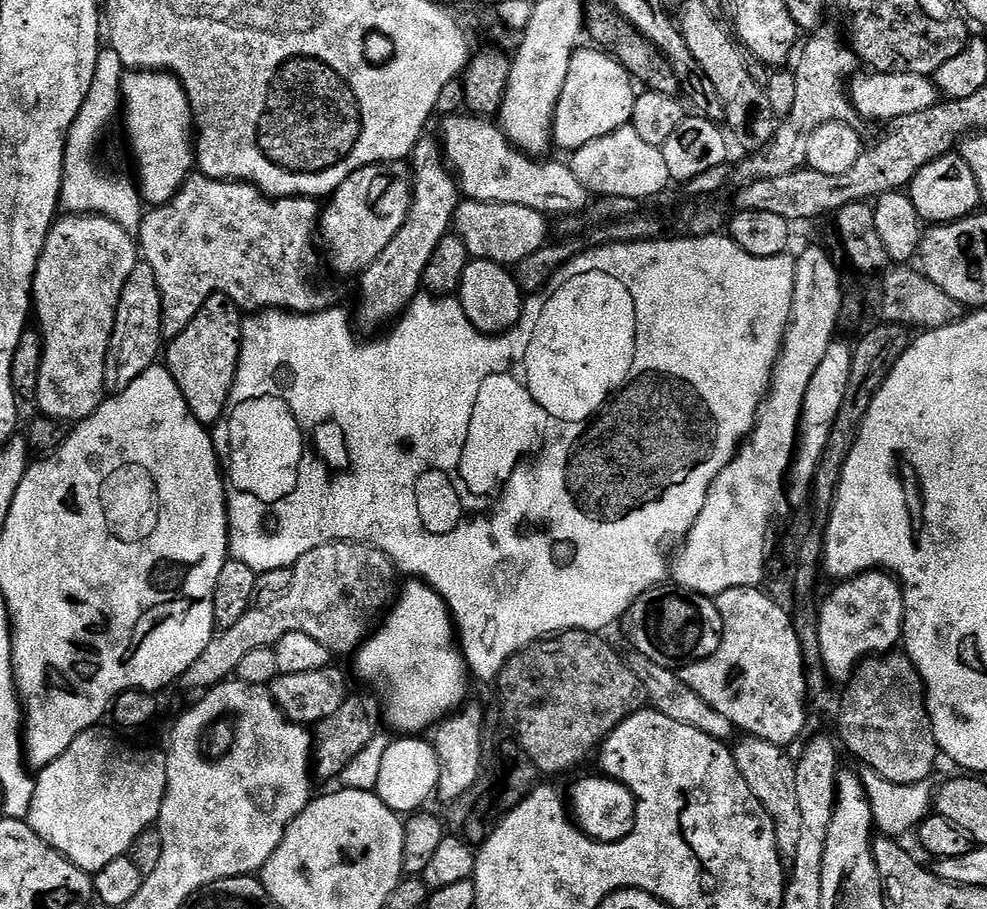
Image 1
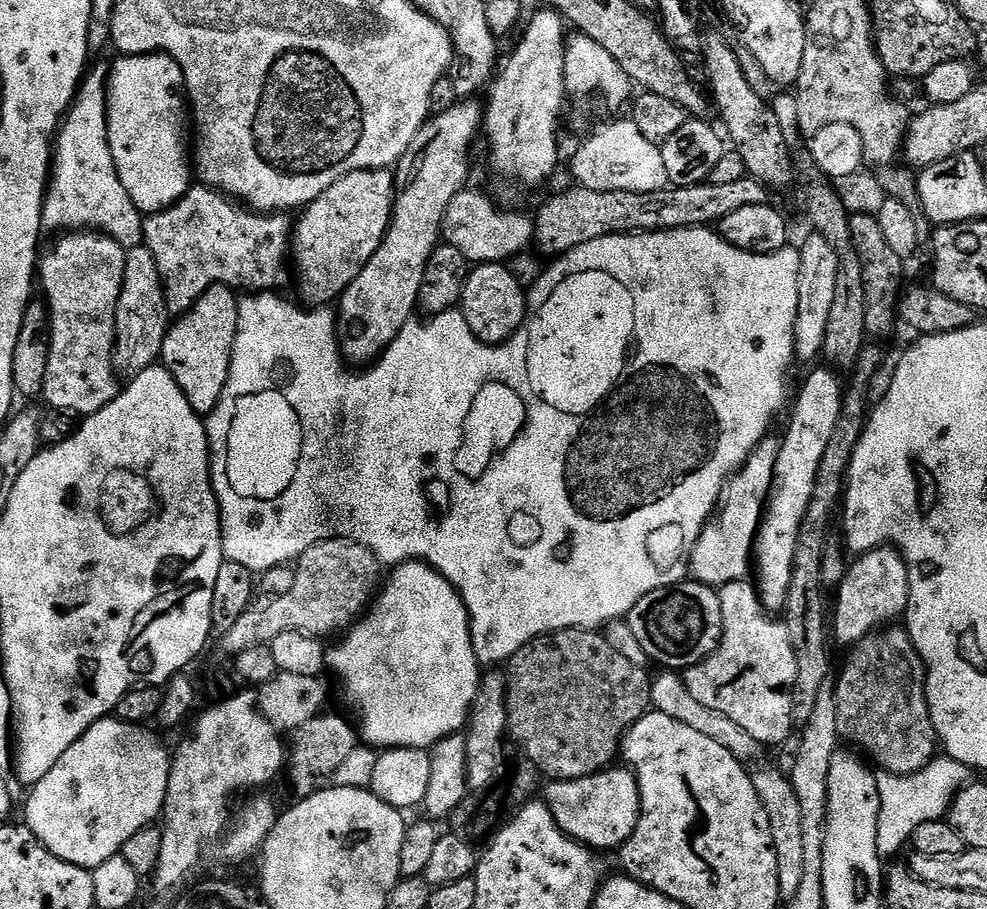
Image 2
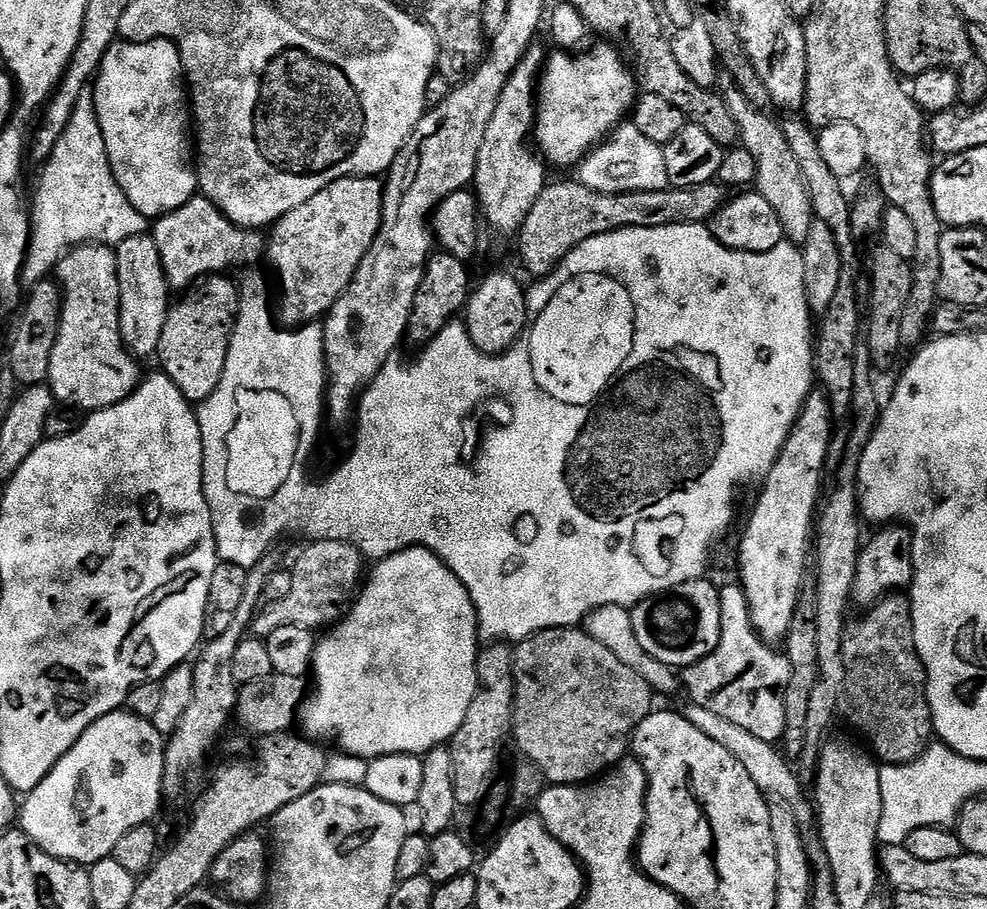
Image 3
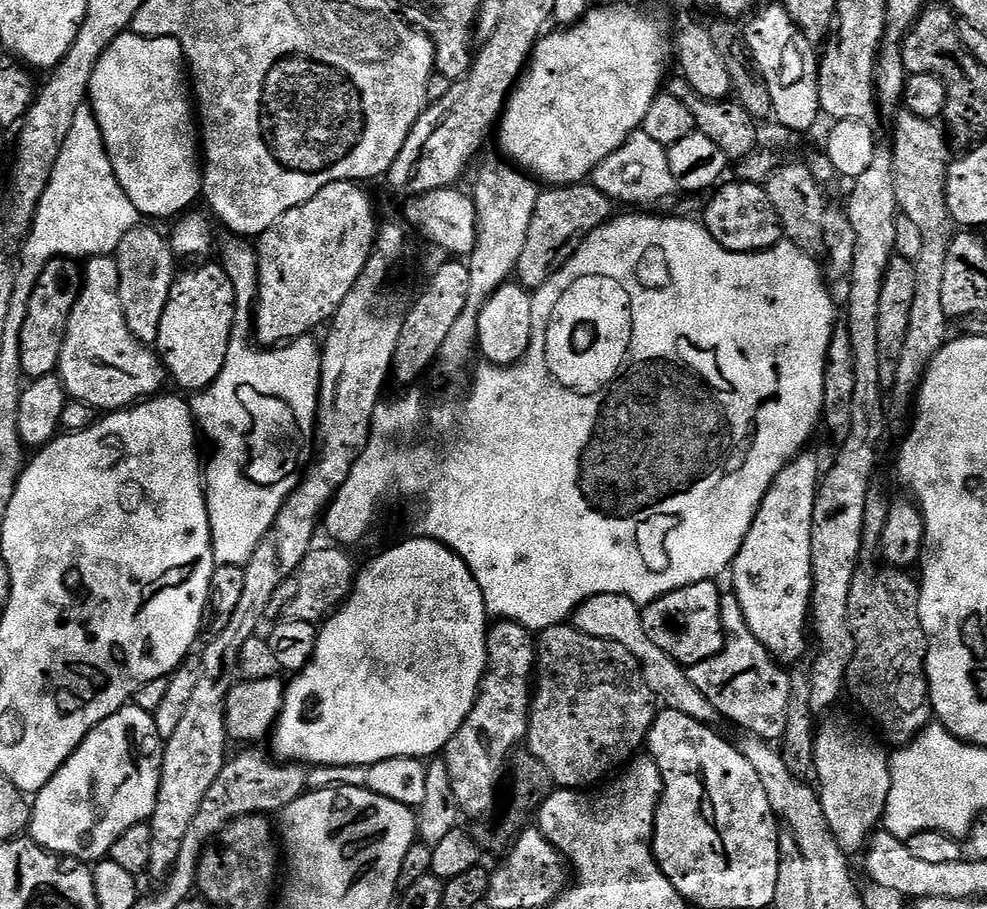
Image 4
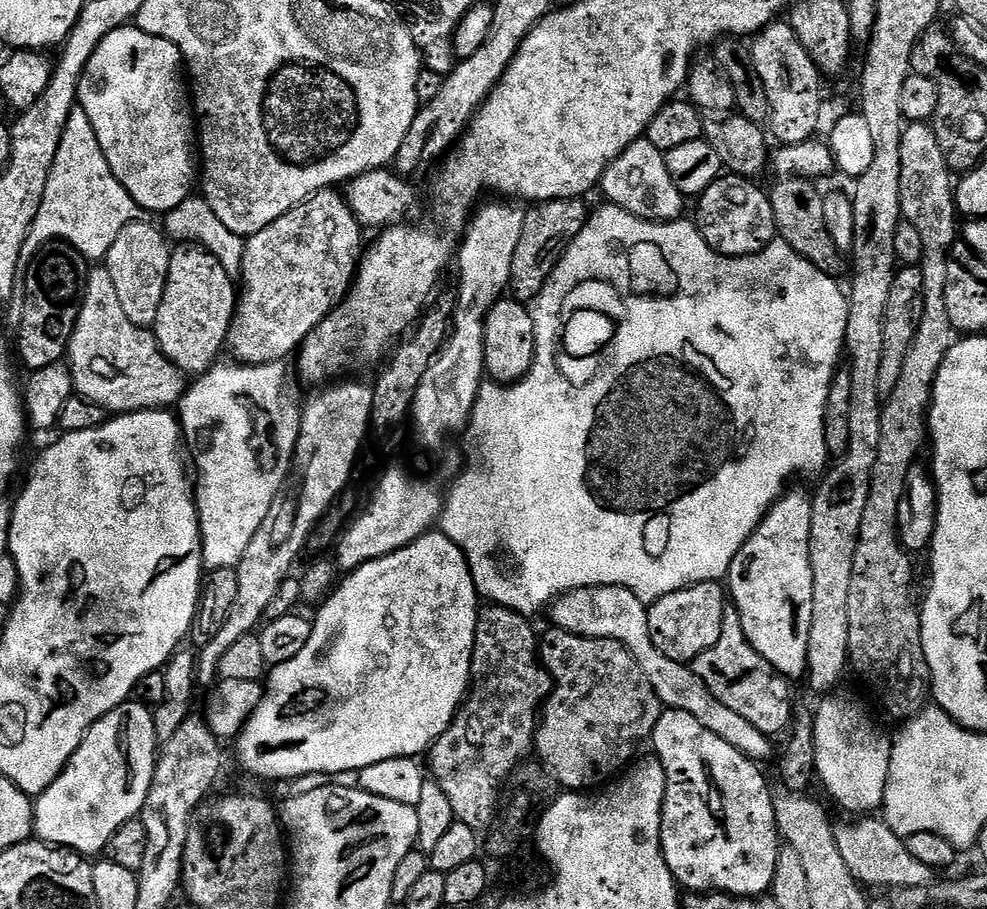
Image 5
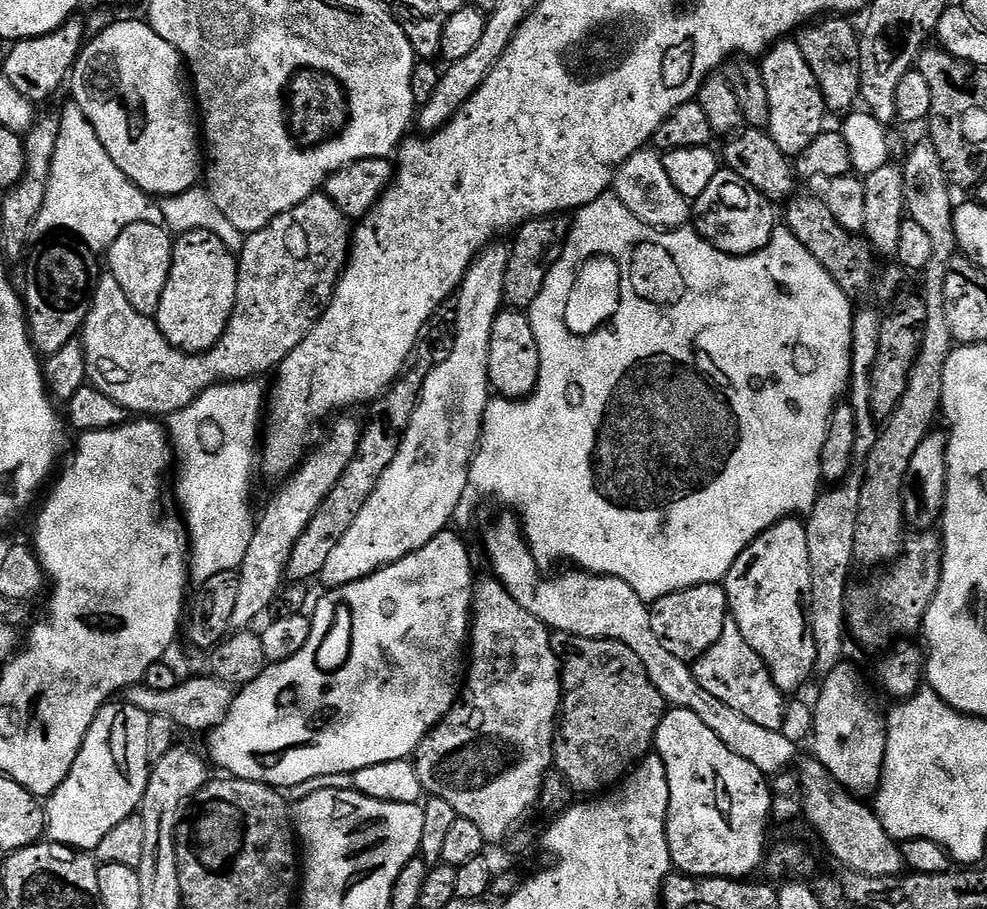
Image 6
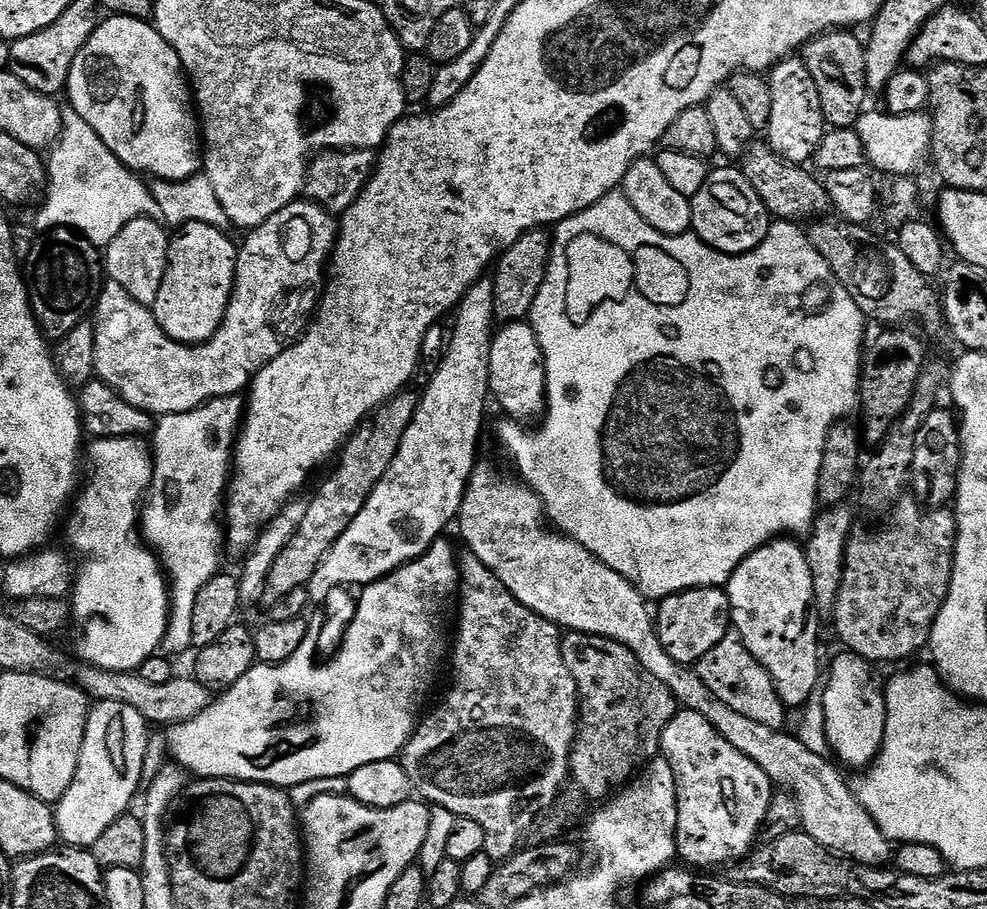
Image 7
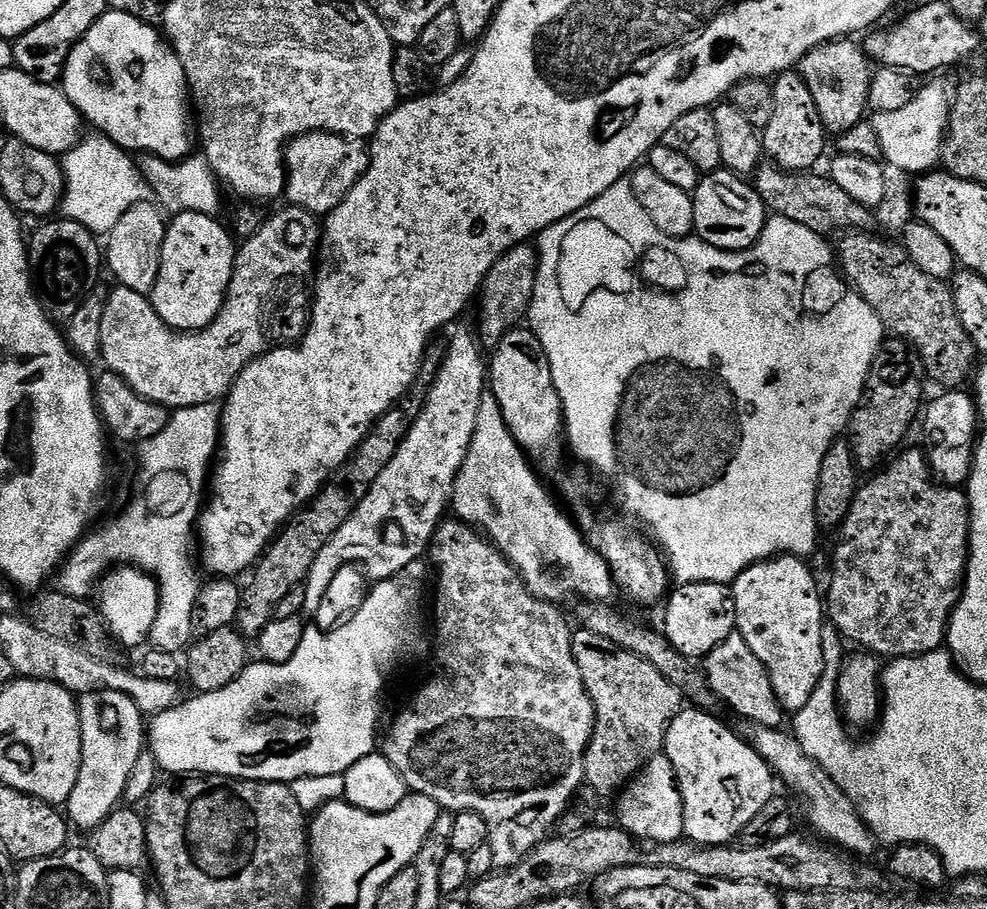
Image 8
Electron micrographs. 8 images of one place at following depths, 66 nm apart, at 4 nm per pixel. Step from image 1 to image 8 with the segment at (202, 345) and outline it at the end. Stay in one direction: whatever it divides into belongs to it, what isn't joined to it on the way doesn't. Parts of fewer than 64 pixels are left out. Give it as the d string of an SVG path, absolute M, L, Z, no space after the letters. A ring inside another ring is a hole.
M178 212L167 221L162 242L162 258L158 270L158 282L154 282L150 299L158 318L166 322L176 332L200 332L222 310L224 296L228 293L230 278L236 268L237 245L232 245L234 236L220 225L215 216L198 214L197 212Z

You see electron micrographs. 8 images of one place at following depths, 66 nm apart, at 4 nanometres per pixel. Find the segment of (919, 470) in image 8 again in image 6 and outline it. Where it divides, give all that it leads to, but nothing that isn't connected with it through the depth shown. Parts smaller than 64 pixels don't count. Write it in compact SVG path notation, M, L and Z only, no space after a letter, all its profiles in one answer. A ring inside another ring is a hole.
M935 531L912 534L904 541L904 550L891 565L889 580L872 580L869 584L853 583L846 594L847 631L864 648L884 650L893 642L912 638L924 627L926 610L934 602L942 578L944 545ZM936 535L936 536L935 536ZM892 640L892 641L891 641Z

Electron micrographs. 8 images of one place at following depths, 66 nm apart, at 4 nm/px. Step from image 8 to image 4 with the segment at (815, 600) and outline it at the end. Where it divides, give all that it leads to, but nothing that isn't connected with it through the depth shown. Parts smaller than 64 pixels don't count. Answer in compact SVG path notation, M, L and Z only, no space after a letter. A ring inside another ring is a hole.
M805 450L774 478L758 514L732 560L731 591L742 606L750 634L781 665L796 664L804 656L804 632L810 628L812 607L812 523L816 489L822 479L820 460Z

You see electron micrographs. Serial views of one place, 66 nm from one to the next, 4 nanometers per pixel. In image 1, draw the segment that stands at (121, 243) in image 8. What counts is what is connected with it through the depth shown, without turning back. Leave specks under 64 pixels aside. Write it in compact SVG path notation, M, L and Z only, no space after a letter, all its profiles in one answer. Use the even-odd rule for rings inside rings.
M137 262L118 302L116 321L112 327L112 337L108 340L106 370L104 371L104 391L115 394L126 390L134 378L157 363L162 352L162 298L154 278L154 270L143 262Z

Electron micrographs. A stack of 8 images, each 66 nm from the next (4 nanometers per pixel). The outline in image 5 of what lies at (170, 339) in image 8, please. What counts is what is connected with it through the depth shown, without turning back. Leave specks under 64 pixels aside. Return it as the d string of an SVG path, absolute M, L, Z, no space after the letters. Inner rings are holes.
M325 190L315 192L309 200L304 200L298 206L294 206L286 214L282 214L282 218L278 218L274 222L270 222L270 226L266 226L262 230L258 230L258 234L247 237L244 241L244 257L242 258L242 287L238 292L236 302L236 319L230 326L228 331L227 351L233 352L235 359L241 364L269 364L278 360L287 361L288 355L295 353L300 345L304 343L305 338L311 334L318 325L326 319L329 314L336 308L338 304L344 301L344 297L348 295L352 289L352 282L356 278L357 271L362 259L362 244L360 248L360 235L362 229L356 215L352 213L352 208L348 205L347 199L343 195L340 196L336 190ZM96 267L89 271L82 310L68 343L66 363L72 369L75 395L83 396L85 400L100 405L112 414L145 412L148 408L168 410L179 405L186 391L186 373L174 366L170 358L166 358L155 335L149 329L140 328L130 322L130 318L126 318L126 310L122 310L122 302L118 302L118 290L114 290L114 282L110 279L107 267Z

